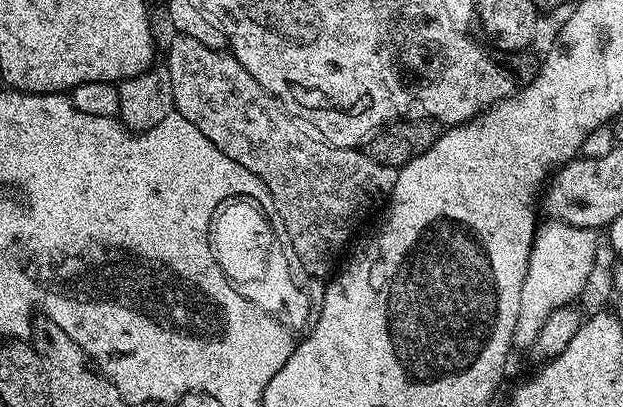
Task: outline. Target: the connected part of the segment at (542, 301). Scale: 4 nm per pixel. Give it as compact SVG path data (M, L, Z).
M560 221L546 224L533 238L523 293L519 293L519 317L513 334L513 346L517 349L529 349L547 317L560 307L568 307L574 302L573 298L588 285L593 275L593 262L597 259L596 230Z

